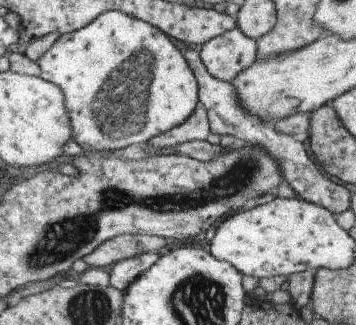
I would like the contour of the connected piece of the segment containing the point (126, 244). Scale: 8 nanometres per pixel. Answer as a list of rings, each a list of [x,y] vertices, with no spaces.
[[[119,235],[100,244],[82,259],[89,267],[108,267],[148,252],[157,254],[168,242],[166,238],[153,235]]]

